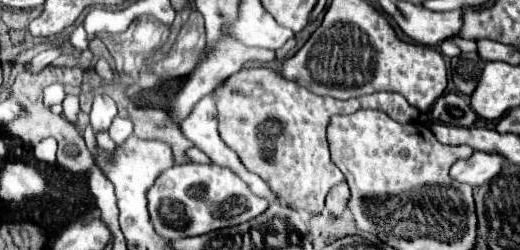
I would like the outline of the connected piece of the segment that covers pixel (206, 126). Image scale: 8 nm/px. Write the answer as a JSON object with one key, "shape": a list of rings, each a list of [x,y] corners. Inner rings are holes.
{"shape":[[[212,93],[206,95],[202,101],[196,103],[194,111],[190,113],[190,117],[180,125],[184,137],[188,141],[194,143],[194,147],[198,147],[200,151],[204,151],[214,163],[232,169],[232,173],[238,173],[238,177],[242,177],[242,181],[246,181],[246,185],[250,187],[250,191],[258,197],[266,197],[270,203],[276,201],[276,197],[272,195],[272,191],[268,189],[268,185],[254,173],[250,173],[242,161],[238,161],[238,155],[234,151],[228,149],[228,145],[220,139],[218,129],[216,129],[216,107],[214,107],[214,99]]]}

